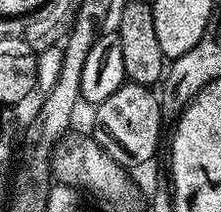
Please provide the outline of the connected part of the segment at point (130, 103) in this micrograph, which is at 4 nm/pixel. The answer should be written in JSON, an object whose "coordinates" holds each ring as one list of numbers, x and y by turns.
{"coordinates":[[127,81,117,89,117,93,109,93,109,97,94,108,94,139,123,168,133,169,149,162,159,147,159,134,163,131,165,116,160,96,151,91,154,90,150,86]]}

